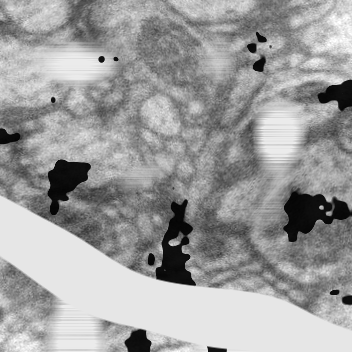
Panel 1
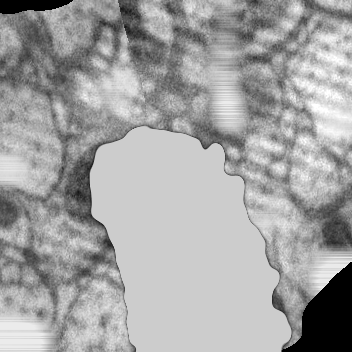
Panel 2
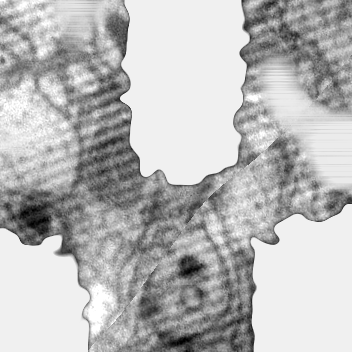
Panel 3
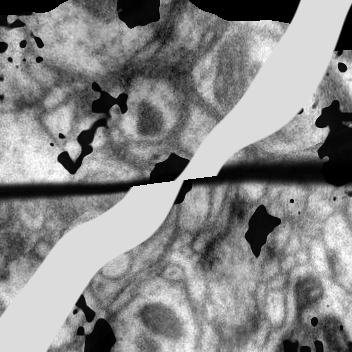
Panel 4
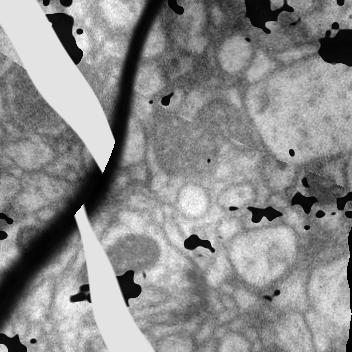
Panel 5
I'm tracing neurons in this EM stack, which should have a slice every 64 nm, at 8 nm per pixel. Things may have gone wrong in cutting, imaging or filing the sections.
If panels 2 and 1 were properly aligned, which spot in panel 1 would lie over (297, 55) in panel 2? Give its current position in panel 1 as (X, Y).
(263, 281)

